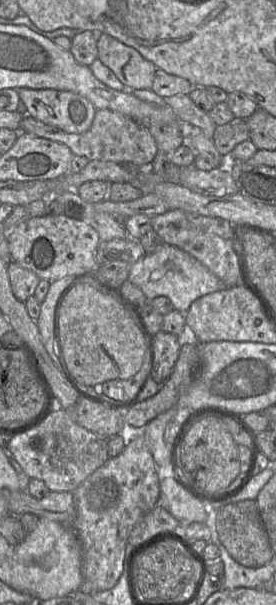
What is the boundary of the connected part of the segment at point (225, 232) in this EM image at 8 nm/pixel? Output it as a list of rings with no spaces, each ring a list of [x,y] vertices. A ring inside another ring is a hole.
[[[170,209],[164,214],[152,216],[151,224],[163,242],[195,257],[228,287],[240,284],[247,288],[239,226],[225,219],[202,216],[179,209]]]

